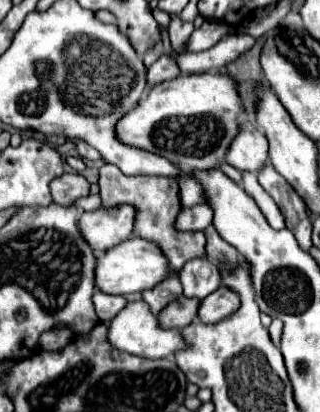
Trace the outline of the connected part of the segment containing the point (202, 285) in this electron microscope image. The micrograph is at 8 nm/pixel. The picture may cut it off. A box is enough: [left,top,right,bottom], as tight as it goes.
[179,259,221,297]

